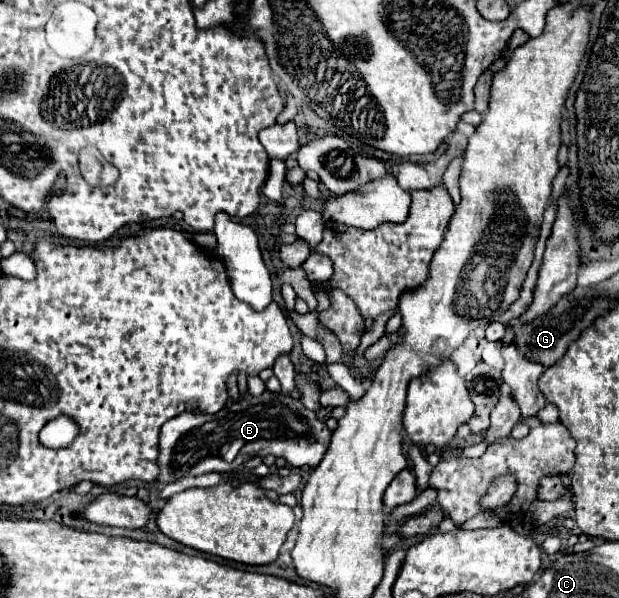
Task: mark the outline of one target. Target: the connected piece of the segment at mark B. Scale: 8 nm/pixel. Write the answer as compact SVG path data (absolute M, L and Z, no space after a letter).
M263 392L261 396L247 396L213 416L183 412L177 418L171 418L161 428L159 436L159 482L169 484L183 476L199 476L207 472L229 474L239 470L253 456L267 454L285 458L295 468L315 468L327 452L327 446L331 444L329 440L331 430L315 412L285 394Z

